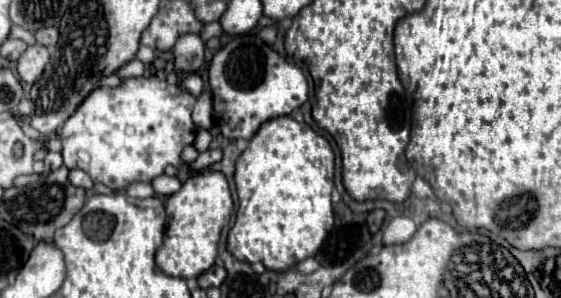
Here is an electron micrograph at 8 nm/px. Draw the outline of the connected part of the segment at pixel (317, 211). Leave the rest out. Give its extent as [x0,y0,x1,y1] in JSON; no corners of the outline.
[227,116,335,272]

